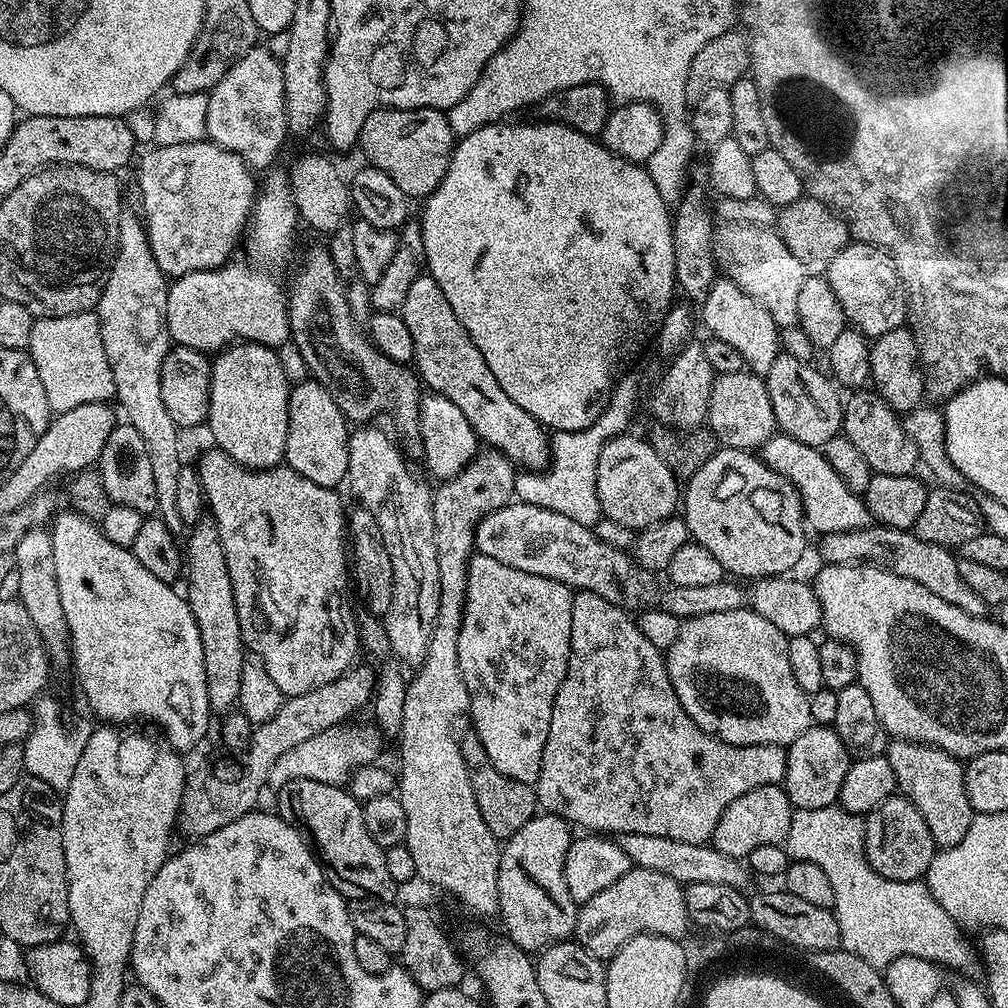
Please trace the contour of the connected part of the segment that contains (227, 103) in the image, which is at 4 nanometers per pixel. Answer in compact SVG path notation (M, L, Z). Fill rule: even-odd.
M264 46L251 48L246 55L238 58L238 62L234 62L234 66L230 66L230 70L226 70L224 77L207 93L207 98L207 139L238 154L253 169L269 169L284 142L284 136L289 135L284 109L284 65L281 57L270 54Z

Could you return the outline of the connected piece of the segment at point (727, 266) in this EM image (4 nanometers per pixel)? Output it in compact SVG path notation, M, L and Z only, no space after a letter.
M717 223L712 233L712 259L727 279L766 306L777 328L797 327L798 294L802 291L806 265L786 250L786 242L775 230L756 224Z

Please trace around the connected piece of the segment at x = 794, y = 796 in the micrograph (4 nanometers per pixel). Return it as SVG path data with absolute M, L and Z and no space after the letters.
M813 726L807 728L794 742L787 745L786 774L783 789L788 793L793 809L818 810L833 807L839 801L842 790L842 778L850 757L842 738L838 738L836 729L831 726Z

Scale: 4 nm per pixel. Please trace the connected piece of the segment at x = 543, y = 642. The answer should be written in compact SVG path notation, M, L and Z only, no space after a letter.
M476 554L468 562L464 617L458 634L458 670L468 691L470 728L482 742L494 770L514 782L535 785L542 770L542 750L546 734L550 734L554 698L568 669L573 595L573 589L562 582L502 566L489 556Z

